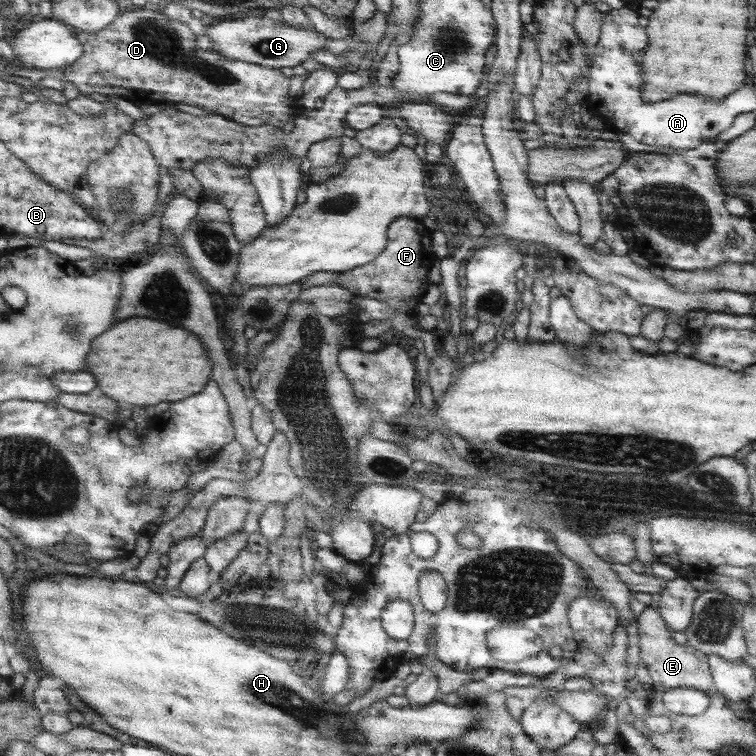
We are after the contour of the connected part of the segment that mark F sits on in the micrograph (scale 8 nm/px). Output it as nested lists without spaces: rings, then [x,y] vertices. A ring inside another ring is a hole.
[[[405,216],[396,218],[396,219],[392,222],[392,224],[388,226],[388,230],[387,230],[387,245],[385,246],[385,249],[380,253],[381,256],[378,255],[376,258],[374,258],[373,261],[369,261],[368,264],[358,266],[358,267],[356,267],[355,269],[351,269],[351,270],[345,271],[344,273],[337,273],[336,280],[335,280],[335,281],[329,282],[329,284],[336,284],[337,286],[340,286],[341,288],[345,288],[345,290],[347,290],[347,292],[350,292],[353,296],[365,297],[365,298],[370,298],[370,299],[373,299],[373,300],[378,300],[379,302],[384,302],[387,306],[389,306],[389,308],[392,308],[392,310],[394,310],[394,313],[393,313],[389,318],[386,318],[386,319],[383,320],[383,321],[371,321],[371,322],[367,322],[367,324],[363,323],[363,324],[361,325],[361,336],[362,336],[362,339],[365,339],[365,338],[366,338],[366,339],[369,339],[369,338],[370,338],[370,339],[371,339],[371,338],[376,339],[376,337],[377,337],[378,335],[380,335],[380,334],[383,333],[383,332],[387,332],[388,330],[389,330],[389,331],[393,331],[394,333],[402,333],[403,336],[406,336],[407,338],[412,338],[412,339],[414,339],[414,340],[415,340],[415,339],[421,340],[421,342],[423,343],[423,350],[425,351],[425,358],[426,358],[429,362],[431,362],[431,359],[433,359],[433,357],[435,357],[435,354],[436,354],[436,352],[437,352],[437,344],[435,344],[435,340],[437,339],[437,337],[438,337],[440,334],[439,334],[439,332],[432,332],[432,331],[429,332],[429,331],[418,330],[418,329],[413,325],[413,318],[416,317],[416,313],[417,313],[417,311],[416,311],[416,309],[415,309],[416,304],[419,303],[419,302],[421,302],[421,297],[422,297],[423,293],[425,292],[425,290],[428,288],[428,285],[429,285],[429,282],[426,280],[426,278],[427,278],[427,271],[430,269],[430,266],[437,260],[437,258],[435,257],[435,255],[433,255],[433,252],[431,251],[431,246],[430,246],[430,235],[431,235],[431,234],[432,234],[431,230],[429,230],[422,222],[421,222],[421,224],[419,224],[419,222],[417,222],[417,220],[415,220],[415,219],[409,220],[409,217],[405,217]],[[405,298],[411,298],[411,300],[413,300],[413,302],[415,302],[415,307],[412,307],[412,308],[406,307],[406,306],[404,305],[404,303],[403,303],[403,300],[405,300]]]

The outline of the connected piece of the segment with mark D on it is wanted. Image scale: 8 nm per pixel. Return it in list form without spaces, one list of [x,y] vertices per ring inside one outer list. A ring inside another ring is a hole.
[[[145,6],[139,8],[139,12],[129,12],[126,9],[111,25],[93,34],[75,29],[74,31],[84,44],[84,56],[69,67],[64,67],[59,73],[65,81],[74,84],[82,94],[101,99],[107,95],[124,98],[127,94],[155,94],[155,100],[161,98],[161,101],[171,103],[184,102],[249,126],[269,124],[277,127],[277,122],[281,118],[283,122],[287,122],[289,118],[283,102],[291,88],[291,77],[285,76],[280,69],[225,58],[215,50],[201,50],[195,33],[187,24],[155,12],[155,7],[150,6],[149,9],[149,6]]]

